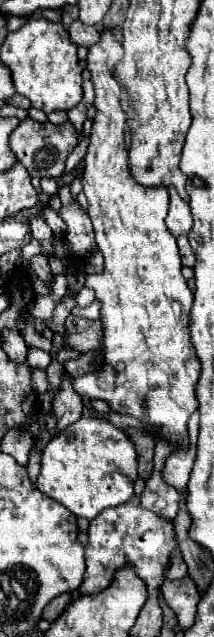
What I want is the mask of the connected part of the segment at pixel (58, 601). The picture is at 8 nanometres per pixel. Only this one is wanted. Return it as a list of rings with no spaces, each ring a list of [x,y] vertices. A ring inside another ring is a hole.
[[[61,594],[61,596],[57,596],[57,598],[53,598],[51,602],[49,602],[49,606],[45,606],[45,610],[43,610],[43,618],[45,620],[57,620],[63,612],[65,612],[65,608],[69,606],[69,602],[73,600],[73,596],[71,594]]]

